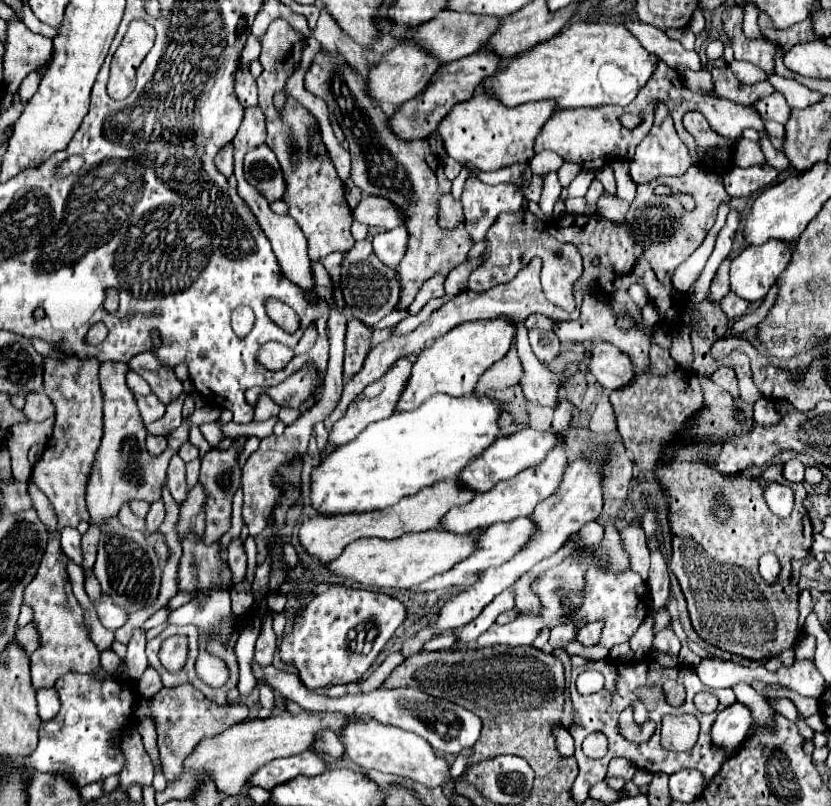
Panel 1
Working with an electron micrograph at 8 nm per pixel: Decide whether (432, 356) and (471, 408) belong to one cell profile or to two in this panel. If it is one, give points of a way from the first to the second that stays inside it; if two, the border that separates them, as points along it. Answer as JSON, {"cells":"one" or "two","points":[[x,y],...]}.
{"cells":"two","points":[[396,412],[416,409],[423,401],[436,394],[447,394],[451,397],[470,396]]}

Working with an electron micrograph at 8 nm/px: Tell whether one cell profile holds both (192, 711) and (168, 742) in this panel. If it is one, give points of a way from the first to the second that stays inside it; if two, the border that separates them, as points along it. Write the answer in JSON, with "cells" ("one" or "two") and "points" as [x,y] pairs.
{"cells":"one","points":[[177,731]]}

